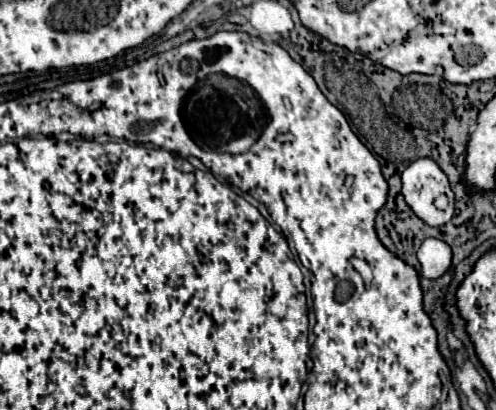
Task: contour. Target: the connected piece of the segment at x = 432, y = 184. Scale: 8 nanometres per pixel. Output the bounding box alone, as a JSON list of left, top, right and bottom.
[403,159,453,227]

